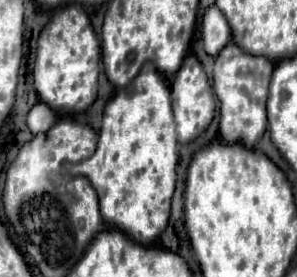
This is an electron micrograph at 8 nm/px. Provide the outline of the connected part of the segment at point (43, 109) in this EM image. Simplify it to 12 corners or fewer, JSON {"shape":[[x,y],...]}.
{"shape":[[44,103],[28,113],[28,127],[34,135],[48,133],[56,113]]}

